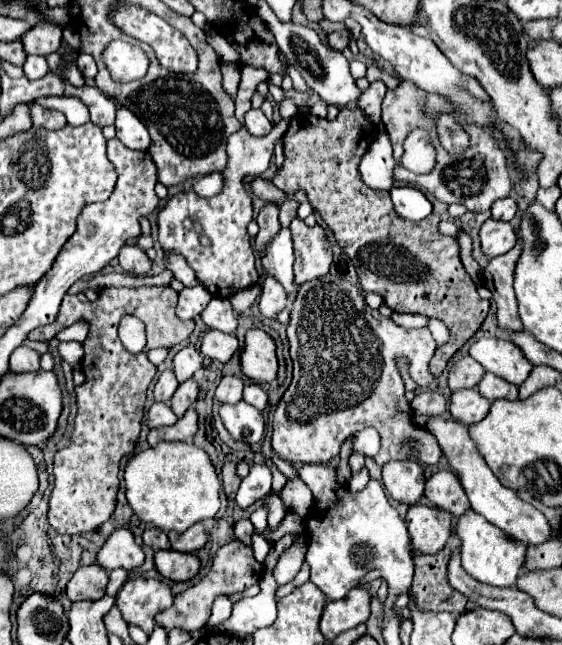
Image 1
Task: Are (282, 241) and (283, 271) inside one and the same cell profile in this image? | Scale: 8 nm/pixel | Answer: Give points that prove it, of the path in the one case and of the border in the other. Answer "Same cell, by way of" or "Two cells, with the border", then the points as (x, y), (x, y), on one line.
Same cell, by way of (285, 256)

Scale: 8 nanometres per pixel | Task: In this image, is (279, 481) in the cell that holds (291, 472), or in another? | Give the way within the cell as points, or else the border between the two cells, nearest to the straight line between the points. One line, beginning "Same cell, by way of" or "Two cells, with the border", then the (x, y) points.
Two cells, with the border (272, 459), (272, 462), (288, 480)

